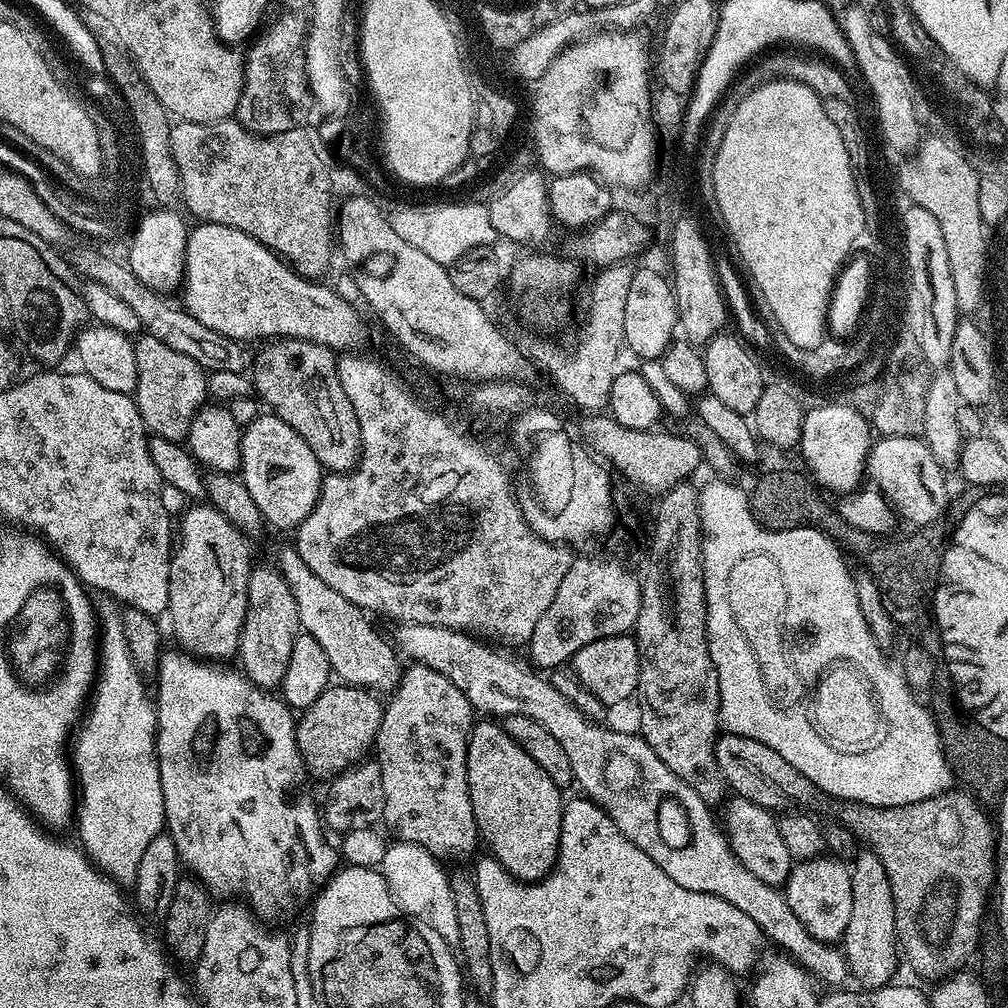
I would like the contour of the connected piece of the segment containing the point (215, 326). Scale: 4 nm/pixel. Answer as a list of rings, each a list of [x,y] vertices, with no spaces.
[[[200,222],[195,226],[197,228],[193,227],[188,233],[188,245],[186,246],[186,258],[184,259],[184,279],[182,281],[182,293],[184,292],[182,304],[190,315],[198,318],[198,322],[202,322],[202,326],[210,326],[210,330],[218,330],[218,334],[226,334],[226,338],[234,338],[241,342],[256,340],[259,336],[268,336],[264,338],[309,340],[315,344],[324,344],[333,350],[356,350],[361,347],[360,343],[364,340],[364,320],[334,289],[320,284],[324,282],[313,282],[311,279],[299,276],[295,268],[285,263],[271,248],[267,248],[262,242],[258,242],[258,238],[254,238],[234,226],[222,226],[221,224],[210,224],[207,222]]]

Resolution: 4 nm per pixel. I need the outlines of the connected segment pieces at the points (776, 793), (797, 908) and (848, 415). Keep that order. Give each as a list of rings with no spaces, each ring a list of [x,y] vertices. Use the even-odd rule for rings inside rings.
[[[724,732],[716,738],[716,761],[725,785],[735,795],[746,798],[758,806],[769,810],[777,810],[784,803],[812,804],[818,797],[818,790],[782,754],[770,750],[770,746],[762,746],[762,742],[754,742],[754,738],[742,738],[742,734]]]
[[[821,854],[810,860],[801,860],[793,867],[782,891],[791,910],[798,916],[799,922],[814,939],[829,942],[843,941],[846,926],[850,926],[850,910],[852,909],[852,874],[845,861],[831,854]]]
[[[831,402],[819,404],[805,413],[798,452],[804,455],[807,471],[817,485],[835,494],[845,494],[861,487],[860,479],[865,479],[868,452],[873,443],[874,429],[866,417],[849,405]]]

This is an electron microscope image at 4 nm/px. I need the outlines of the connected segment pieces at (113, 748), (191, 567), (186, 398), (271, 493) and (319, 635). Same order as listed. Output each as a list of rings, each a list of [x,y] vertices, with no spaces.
[[[112,604],[100,608],[104,619],[100,652],[98,648],[100,685],[95,685],[90,707],[70,744],[70,764],[78,781],[74,828],[80,831],[79,847],[92,863],[117,884],[132,886],[146,846],[165,831],[166,821],[156,757],[156,705],[132,657],[121,613]]]
[[[196,502],[184,512],[184,521],[178,524],[178,543],[170,562],[170,594],[167,619],[172,619],[175,640],[185,652],[201,660],[228,662],[240,651],[240,636],[247,612],[247,591],[254,569],[252,552],[248,549],[249,537],[235,528],[211,502]]]
[[[144,334],[135,341],[138,362],[138,382],[134,399],[144,419],[144,426],[152,436],[161,436],[181,442],[187,441],[194,418],[200,413],[208,395],[208,378],[194,358],[170,350],[166,342]]]
[[[261,414],[241,431],[238,472],[261,517],[276,528],[299,528],[320,497],[322,469],[314,450],[285,420],[271,414]]]
[[[294,546],[282,549],[274,564],[297,602],[301,629],[312,636],[314,642],[322,646],[322,650],[326,650],[326,658],[330,658],[333,673],[345,685],[375,690],[380,694],[391,693],[400,683],[401,657],[389,641],[388,645],[376,633],[371,622],[367,620],[369,617],[365,609],[350,602],[350,598],[342,598],[338,590],[330,590],[330,586],[326,586],[326,582],[322,582],[322,578],[318,578],[318,574],[314,574],[314,570],[306,566],[306,562],[302,562]]]

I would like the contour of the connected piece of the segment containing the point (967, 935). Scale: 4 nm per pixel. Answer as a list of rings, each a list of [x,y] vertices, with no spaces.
[[[949,790],[943,792],[940,796],[935,796],[922,802],[914,802],[907,806],[898,806],[897,808],[875,808],[869,804],[853,804],[844,802],[839,805],[840,816],[839,823],[845,828],[851,830],[853,837],[857,841],[865,840],[867,847],[882,862],[886,870],[886,878],[890,878],[890,890],[894,894],[894,914],[896,915],[896,939],[898,941],[899,951],[908,959],[908,964],[920,976],[925,976],[931,982],[939,982],[946,976],[951,976],[953,972],[961,971],[964,964],[972,956],[972,951],[976,946],[976,935],[980,932],[980,919],[984,916],[984,907],[988,904],[988,891],[991,893],[996,879],[996,840],[997,833],[994,831],[993,821],[988,821],[988,816],[983,812],[981,801],[967,791]]]

